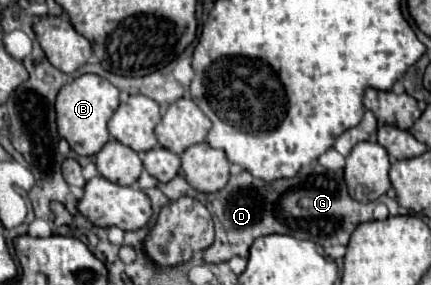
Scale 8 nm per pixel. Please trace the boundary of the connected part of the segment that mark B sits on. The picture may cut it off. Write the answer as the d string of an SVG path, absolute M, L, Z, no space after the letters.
M81 75L59 89L55 99L57 131L77 155L95 155L107 141L107 121L119 107L119 89L99 75Z

